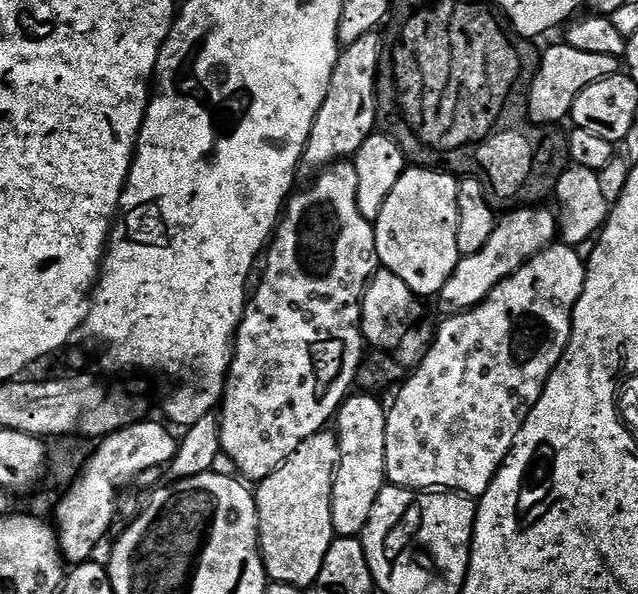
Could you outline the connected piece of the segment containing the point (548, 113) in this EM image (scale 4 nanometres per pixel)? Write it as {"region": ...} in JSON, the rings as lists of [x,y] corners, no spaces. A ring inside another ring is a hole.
{"region":[[[564,44],[553,46],[542,53],[539,58],[539,69],[529,85],[529,116],[538,126],[553,126],[570,117],[573,113],[575,96],[587,88],[587,84],[595,84],[608,74],[616,74],[619,70],[618,59],[609,55],[596,55],[583,52],[579,48],[571,48]]]}

